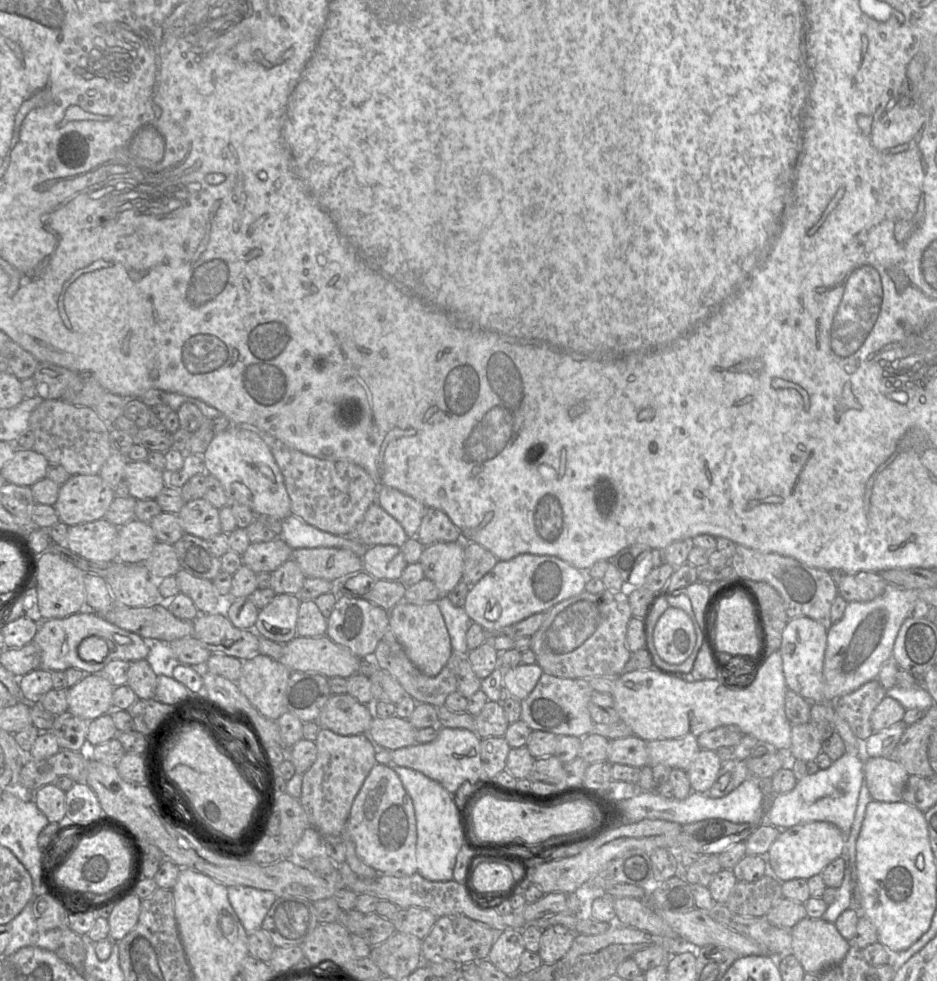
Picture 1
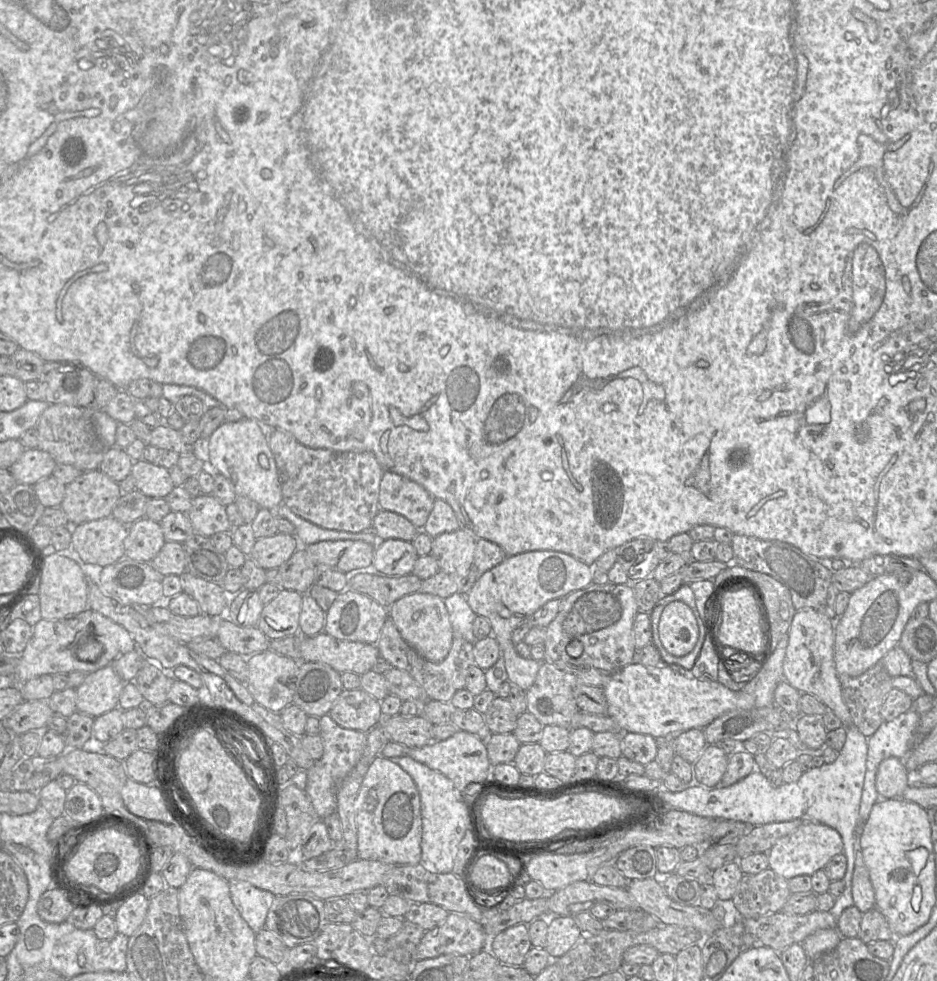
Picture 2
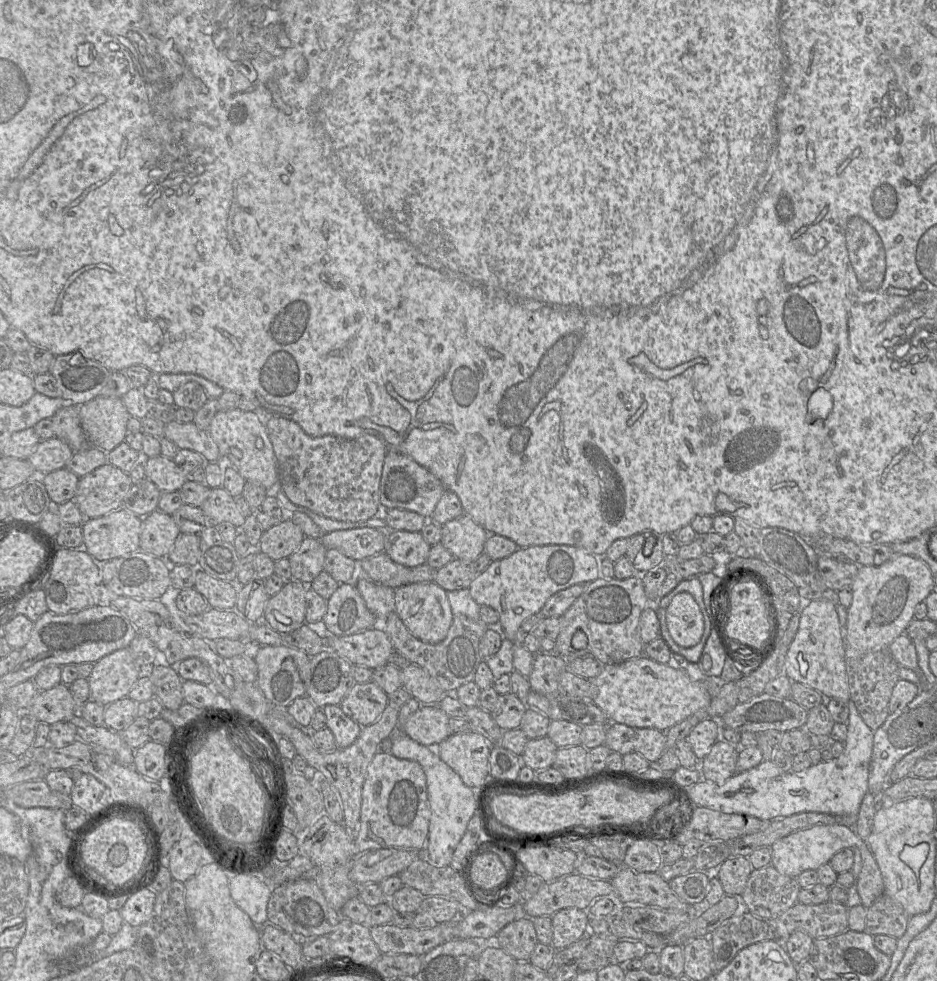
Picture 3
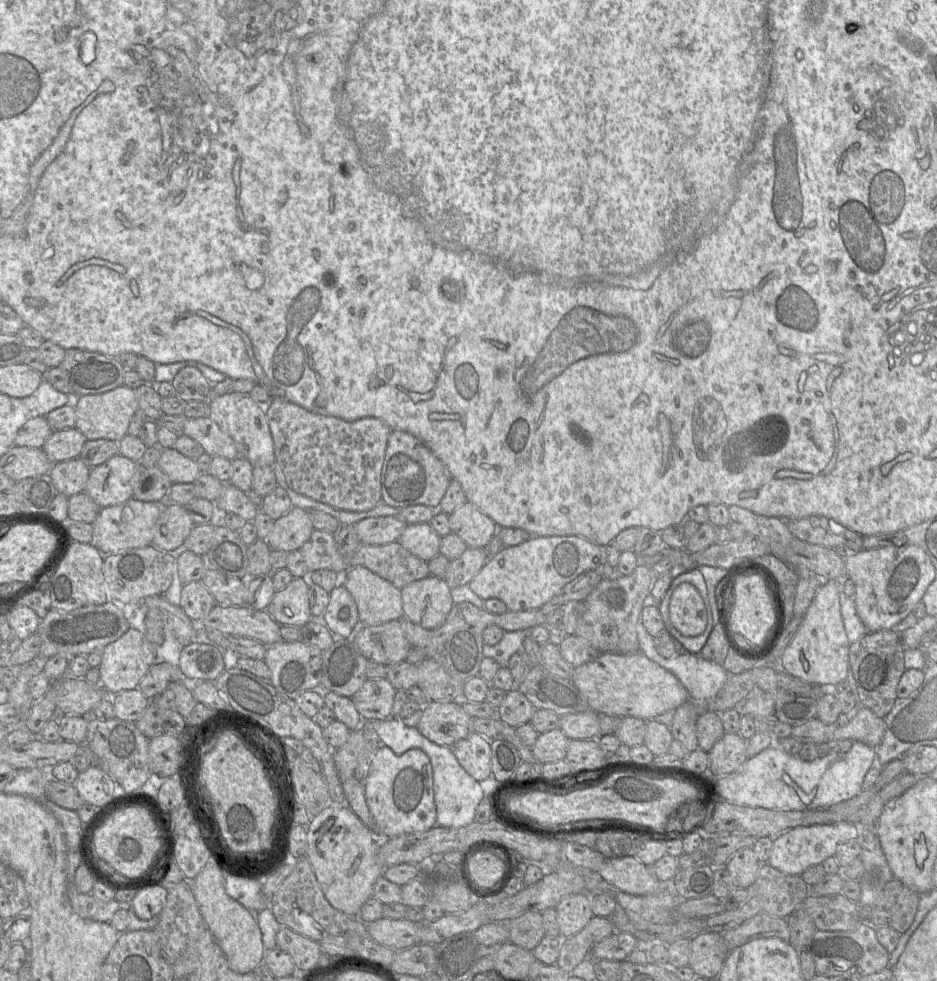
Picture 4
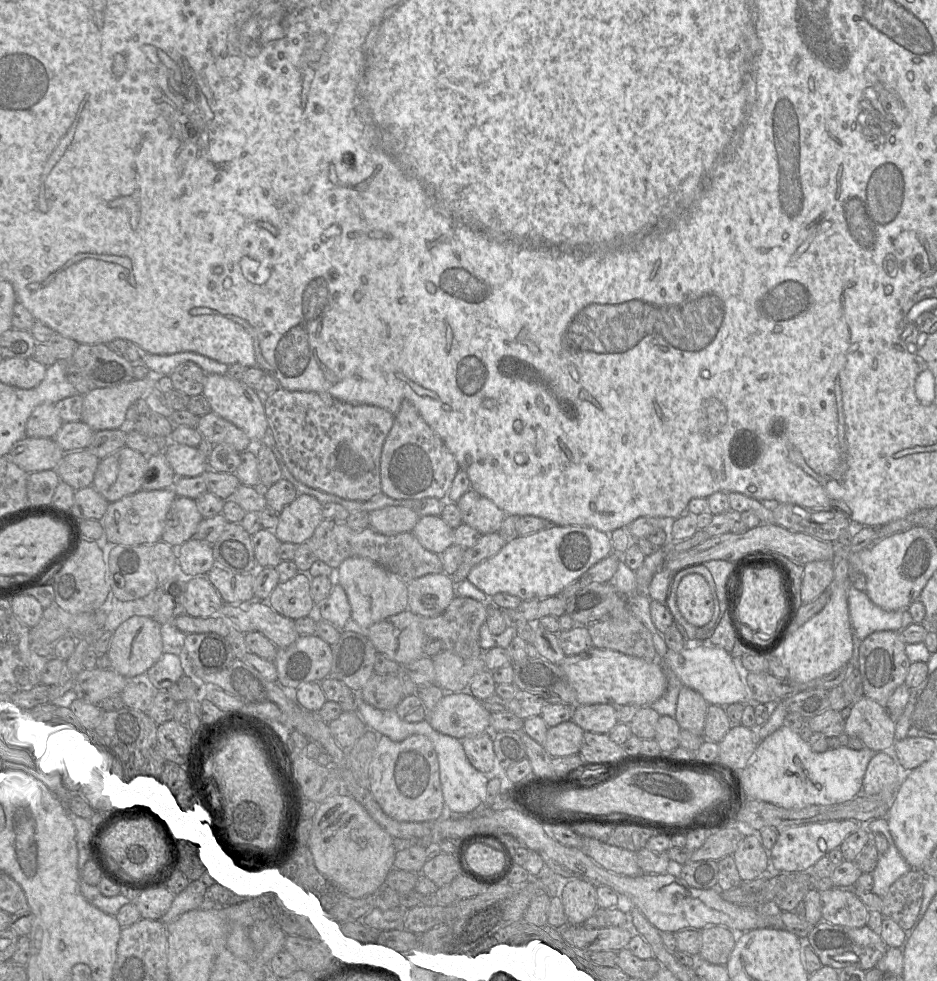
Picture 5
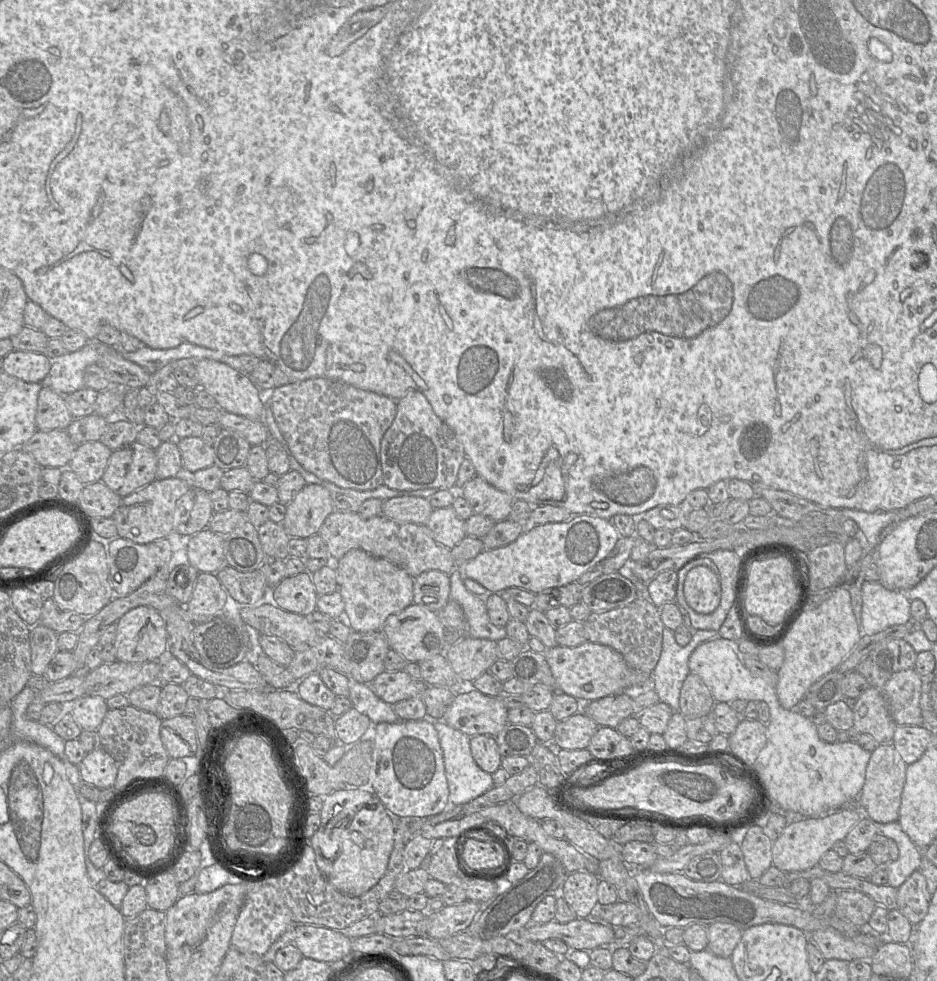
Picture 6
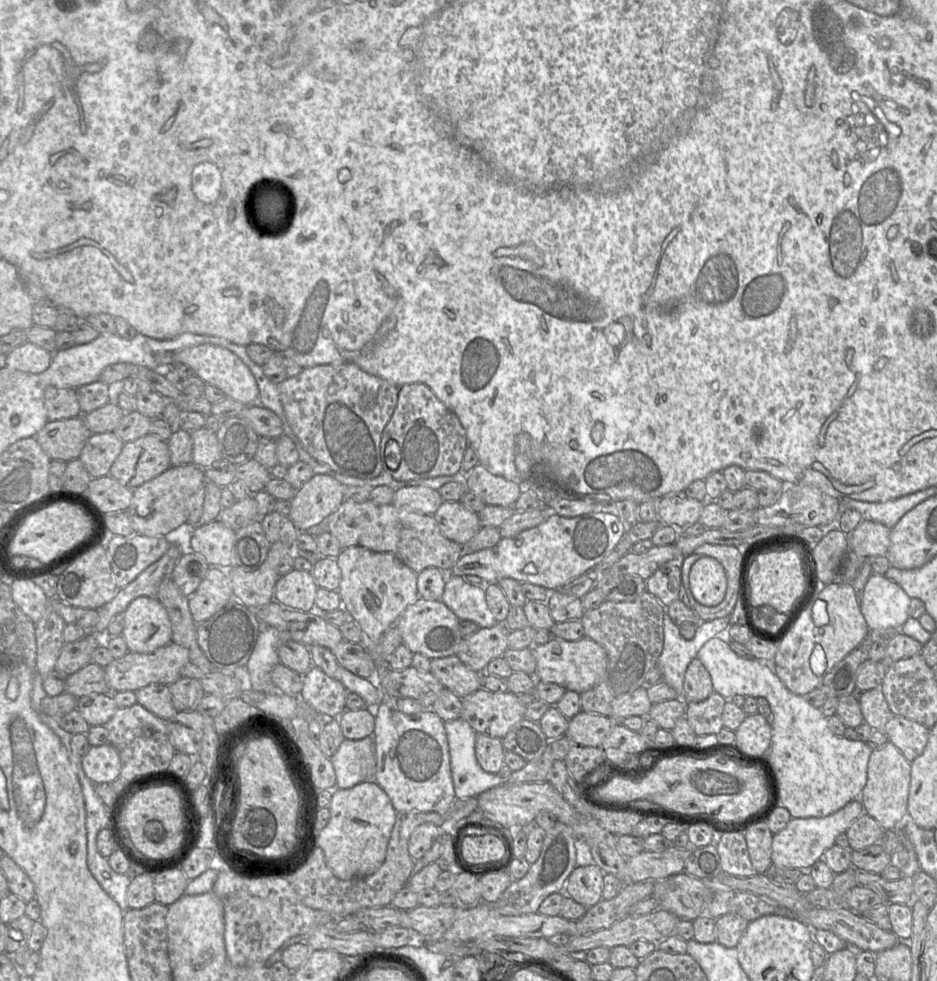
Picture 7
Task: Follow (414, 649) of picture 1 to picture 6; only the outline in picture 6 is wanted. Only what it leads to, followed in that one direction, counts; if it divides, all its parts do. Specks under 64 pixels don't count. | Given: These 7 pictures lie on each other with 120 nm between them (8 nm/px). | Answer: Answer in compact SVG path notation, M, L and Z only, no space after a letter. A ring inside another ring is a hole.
M428 570L413 581L413 603L433 612L439 611L449 600L449 575L439 570Z

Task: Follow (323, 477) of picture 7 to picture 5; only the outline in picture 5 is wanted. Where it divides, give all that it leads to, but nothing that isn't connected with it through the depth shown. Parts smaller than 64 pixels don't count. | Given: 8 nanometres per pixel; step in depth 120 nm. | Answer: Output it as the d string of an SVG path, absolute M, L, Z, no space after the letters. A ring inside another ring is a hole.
M301 494L279 513L273 532L281 543L299 545L312 537L322 520L322 504L311 495Z

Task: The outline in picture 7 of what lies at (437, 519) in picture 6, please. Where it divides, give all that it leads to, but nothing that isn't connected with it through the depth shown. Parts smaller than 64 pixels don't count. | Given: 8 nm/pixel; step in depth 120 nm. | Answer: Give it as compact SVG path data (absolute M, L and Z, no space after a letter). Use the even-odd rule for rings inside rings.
M460 501L443 502L433 516L441 534L463 546L481 529L478 513L468 510Z

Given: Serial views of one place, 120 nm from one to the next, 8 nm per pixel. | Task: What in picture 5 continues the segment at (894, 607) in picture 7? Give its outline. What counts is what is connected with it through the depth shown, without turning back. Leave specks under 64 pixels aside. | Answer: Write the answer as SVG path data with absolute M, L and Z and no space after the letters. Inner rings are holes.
M850 586L847 591L848 609L855 635L863 640L870 634L902 629L902 611L887 611L872 603L864 591Z

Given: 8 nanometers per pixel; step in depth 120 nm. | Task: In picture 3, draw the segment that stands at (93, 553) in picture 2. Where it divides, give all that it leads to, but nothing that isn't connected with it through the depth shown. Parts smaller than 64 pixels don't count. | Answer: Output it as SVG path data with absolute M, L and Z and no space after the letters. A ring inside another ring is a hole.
M121 507L104 516L86 519L81 525L83 548L99 564L138 551L142 518Z

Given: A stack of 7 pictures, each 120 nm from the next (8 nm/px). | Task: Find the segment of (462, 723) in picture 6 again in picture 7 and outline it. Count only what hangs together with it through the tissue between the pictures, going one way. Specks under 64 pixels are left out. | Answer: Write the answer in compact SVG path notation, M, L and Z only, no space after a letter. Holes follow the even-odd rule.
M484 688L462 698L461 719L478 734L502 739L512 727L524 719L526 706L516 694L491 692Z

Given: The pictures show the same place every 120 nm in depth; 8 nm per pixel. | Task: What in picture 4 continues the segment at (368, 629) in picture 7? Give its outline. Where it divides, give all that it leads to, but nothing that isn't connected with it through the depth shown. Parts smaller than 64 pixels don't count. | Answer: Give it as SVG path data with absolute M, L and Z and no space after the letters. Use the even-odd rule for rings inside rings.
M364 566L342 574L342 584L358 608L361 625L374 626L404 618L401 589Z

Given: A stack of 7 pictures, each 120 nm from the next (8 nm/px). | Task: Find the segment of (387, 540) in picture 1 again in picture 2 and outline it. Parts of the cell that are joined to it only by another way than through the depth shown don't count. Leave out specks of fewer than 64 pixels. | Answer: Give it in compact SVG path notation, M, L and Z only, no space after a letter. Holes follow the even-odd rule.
M379 510L371 529L379 540L401 539L412 541L418 529L404 516L387 510Z

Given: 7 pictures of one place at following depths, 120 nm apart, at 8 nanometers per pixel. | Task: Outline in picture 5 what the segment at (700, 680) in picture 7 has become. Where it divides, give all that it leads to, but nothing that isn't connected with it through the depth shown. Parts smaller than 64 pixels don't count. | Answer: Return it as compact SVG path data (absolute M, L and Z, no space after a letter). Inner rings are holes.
M682 686L678 694L675 714L679 727L695 735L703 735L708 706L699 692Z

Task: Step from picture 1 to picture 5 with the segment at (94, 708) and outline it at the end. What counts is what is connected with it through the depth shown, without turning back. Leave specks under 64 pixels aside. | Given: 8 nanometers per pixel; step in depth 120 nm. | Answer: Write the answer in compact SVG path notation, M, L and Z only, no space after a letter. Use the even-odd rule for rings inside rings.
M133 616L121 623L112 633L107 655L110 667L117 673L129 679L143 679L147 670L163 653L161 625L151 617Z

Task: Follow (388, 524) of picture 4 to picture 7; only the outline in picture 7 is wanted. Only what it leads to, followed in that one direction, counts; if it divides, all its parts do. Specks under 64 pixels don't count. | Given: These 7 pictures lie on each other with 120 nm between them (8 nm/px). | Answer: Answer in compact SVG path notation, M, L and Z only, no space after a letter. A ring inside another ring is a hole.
M410 486L396 491L392 504L407 511L433 515L442 503L438 490L426 486Z

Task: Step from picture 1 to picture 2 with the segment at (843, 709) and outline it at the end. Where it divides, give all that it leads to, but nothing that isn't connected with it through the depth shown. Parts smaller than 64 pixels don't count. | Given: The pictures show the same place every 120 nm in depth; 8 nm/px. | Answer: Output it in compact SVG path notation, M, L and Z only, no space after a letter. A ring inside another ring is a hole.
M878 662L857 677L841 675L842 697L849 709L853 724L869 738L884 721L880 709L893 688L893 678L882 662Z

